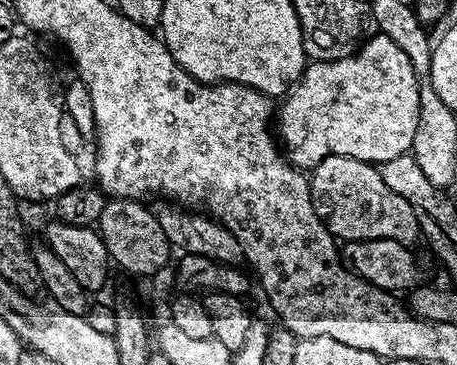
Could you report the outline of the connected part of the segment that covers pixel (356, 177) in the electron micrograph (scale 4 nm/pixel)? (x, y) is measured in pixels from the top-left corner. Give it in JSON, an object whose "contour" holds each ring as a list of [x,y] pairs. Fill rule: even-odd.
{"contour":[[[332,155],[322,159],[310,173],[312,202],[332,236],[344,243],[353,241],[403,241],[411,243],[420,233],[410,203],[387,186],[373,162]],[[344,240],[344,241],[343,241]]]}

